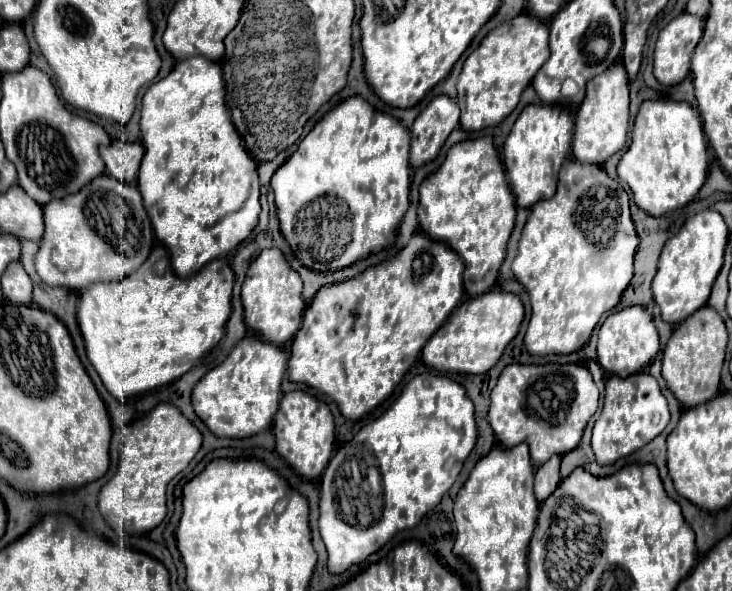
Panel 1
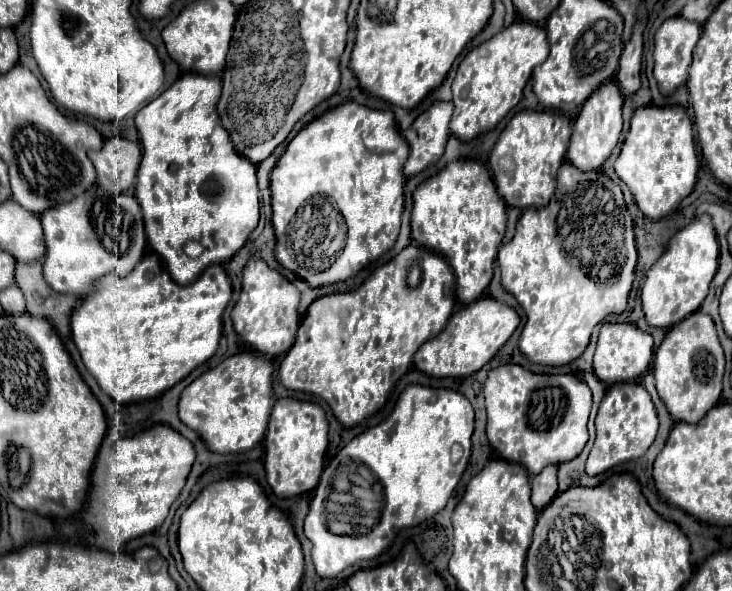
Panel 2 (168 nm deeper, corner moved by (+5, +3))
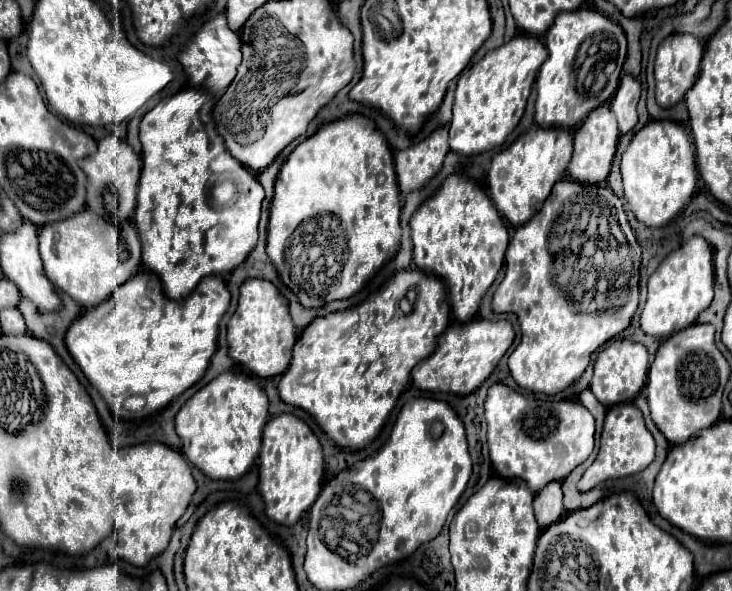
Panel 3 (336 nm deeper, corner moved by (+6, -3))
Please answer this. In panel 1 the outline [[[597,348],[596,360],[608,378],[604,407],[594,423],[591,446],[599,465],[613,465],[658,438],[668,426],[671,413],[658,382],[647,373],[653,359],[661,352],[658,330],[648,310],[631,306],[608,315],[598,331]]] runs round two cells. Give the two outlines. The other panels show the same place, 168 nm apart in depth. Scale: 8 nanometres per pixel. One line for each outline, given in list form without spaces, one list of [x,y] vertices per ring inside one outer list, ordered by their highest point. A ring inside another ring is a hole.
[[[641,306],[624,308],[606,317],[598,331],[597,358],[608,376],[621,378],[647,370],[653,359],[661,352],[658,330],[649,311]]]
[[[647,370],[634,373],[625,378],[618,376],[608,376],[605,385],[604,404],[600,417],[596,419],[591,435],[591,446],[595,453],[595,461],[599,465],[613,465],[618,459],[625,458],[631,453],[642,450],[644,446],[651,444],[654,438],[664,431],[671,419],[671,413],[668,410],[666,397],[662,394],[655,377],[647,373]]]

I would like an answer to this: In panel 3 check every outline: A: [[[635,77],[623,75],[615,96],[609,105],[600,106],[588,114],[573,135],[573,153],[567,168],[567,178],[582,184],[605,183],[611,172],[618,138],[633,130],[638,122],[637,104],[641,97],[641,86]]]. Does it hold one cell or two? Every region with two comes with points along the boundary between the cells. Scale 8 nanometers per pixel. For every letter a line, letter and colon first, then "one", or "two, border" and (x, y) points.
A: two, border (609, 105), (616, 120), (619, 136)

